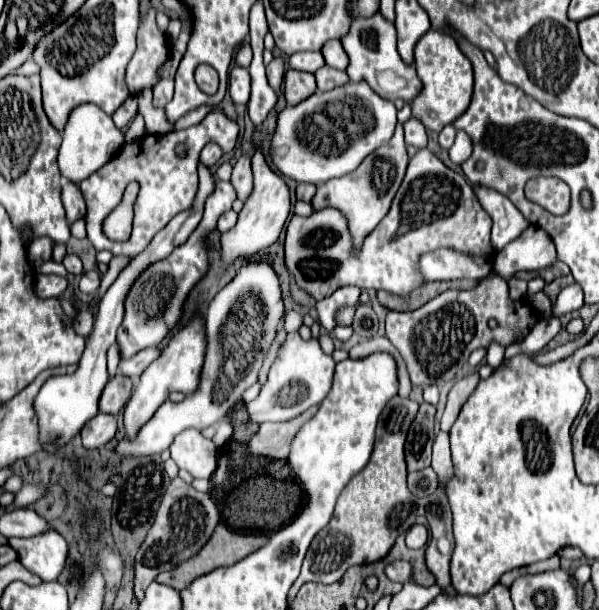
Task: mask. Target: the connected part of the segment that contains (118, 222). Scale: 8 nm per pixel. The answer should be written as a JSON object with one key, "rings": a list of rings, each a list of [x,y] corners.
{"rings":[[[132,182],[128,184],[123,194],[120,206],[104,220],[104,232],[112,240],[126,240],[132,230],[132,206],[138,196],[140,184]]]}

